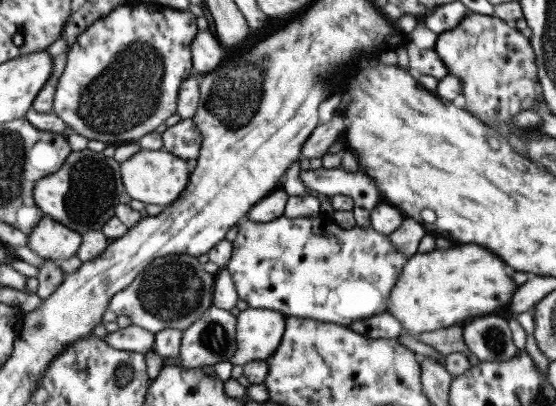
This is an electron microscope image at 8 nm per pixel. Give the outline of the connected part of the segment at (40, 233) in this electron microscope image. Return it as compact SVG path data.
M43 215L37 225L27 233L27 248L44 259L66 259L75 255L81 235L69 227Z

